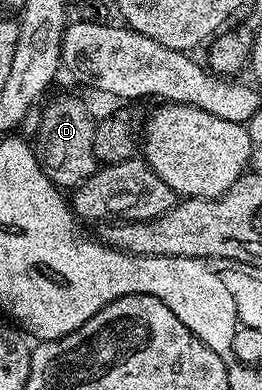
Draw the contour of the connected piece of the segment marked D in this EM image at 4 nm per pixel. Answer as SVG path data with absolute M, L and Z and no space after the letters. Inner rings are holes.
M57 97L41 113L35 152L45 174L62 190L72 191L99 168L95 155L95 131L98 122L77 97Z

